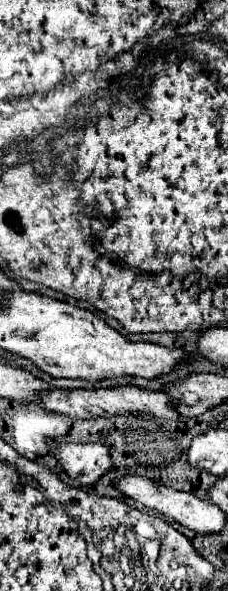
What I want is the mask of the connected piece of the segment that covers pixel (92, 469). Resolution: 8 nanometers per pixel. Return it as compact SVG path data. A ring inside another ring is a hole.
M47 438L47 446L55 452L55 458L59 460L67 476L83 486L97 482L99 476L113 468L109 450L103 448L103 444L67 444Z

